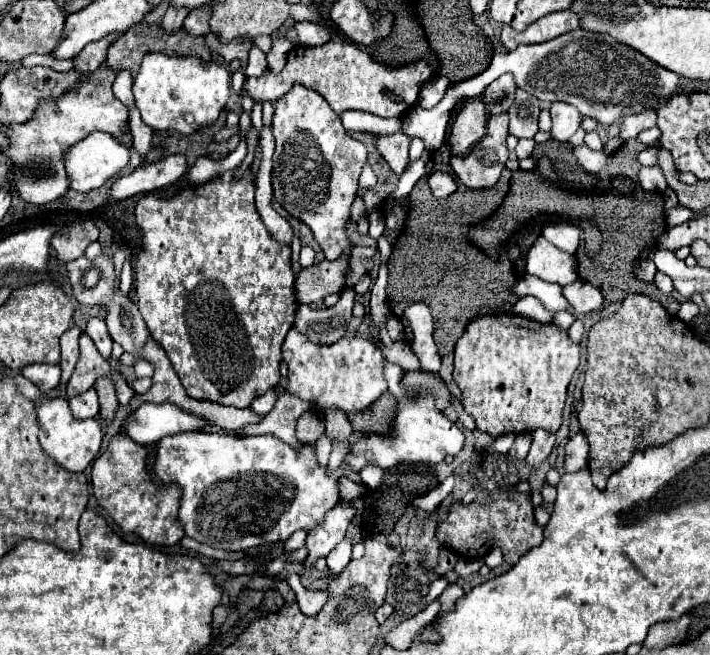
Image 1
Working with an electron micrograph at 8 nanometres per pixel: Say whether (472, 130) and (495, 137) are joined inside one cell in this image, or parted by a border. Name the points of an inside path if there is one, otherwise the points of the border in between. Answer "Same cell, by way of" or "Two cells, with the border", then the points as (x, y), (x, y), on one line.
Two cells, with the border (451, 155), (454, 154), (465, 156), (471, 152), (471, 149), (473, 149), (473, 147), (485, 136), (489, 115)

